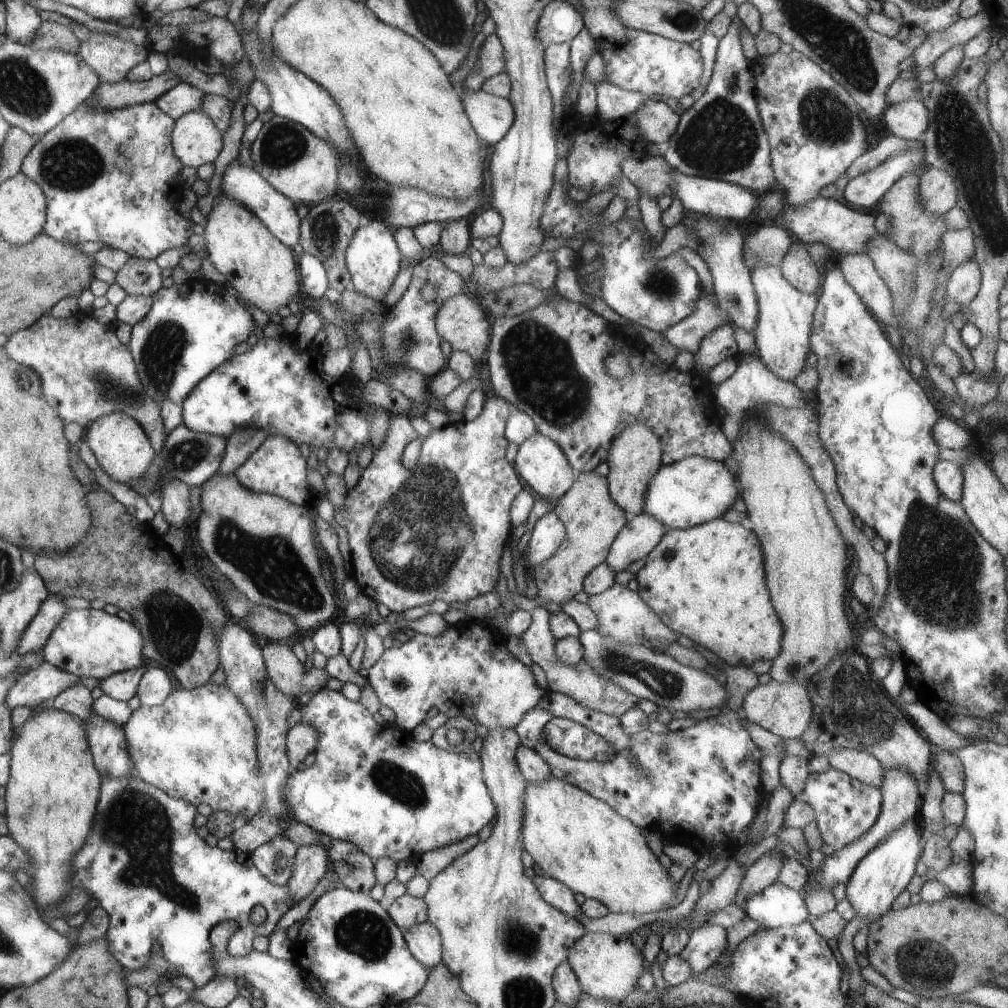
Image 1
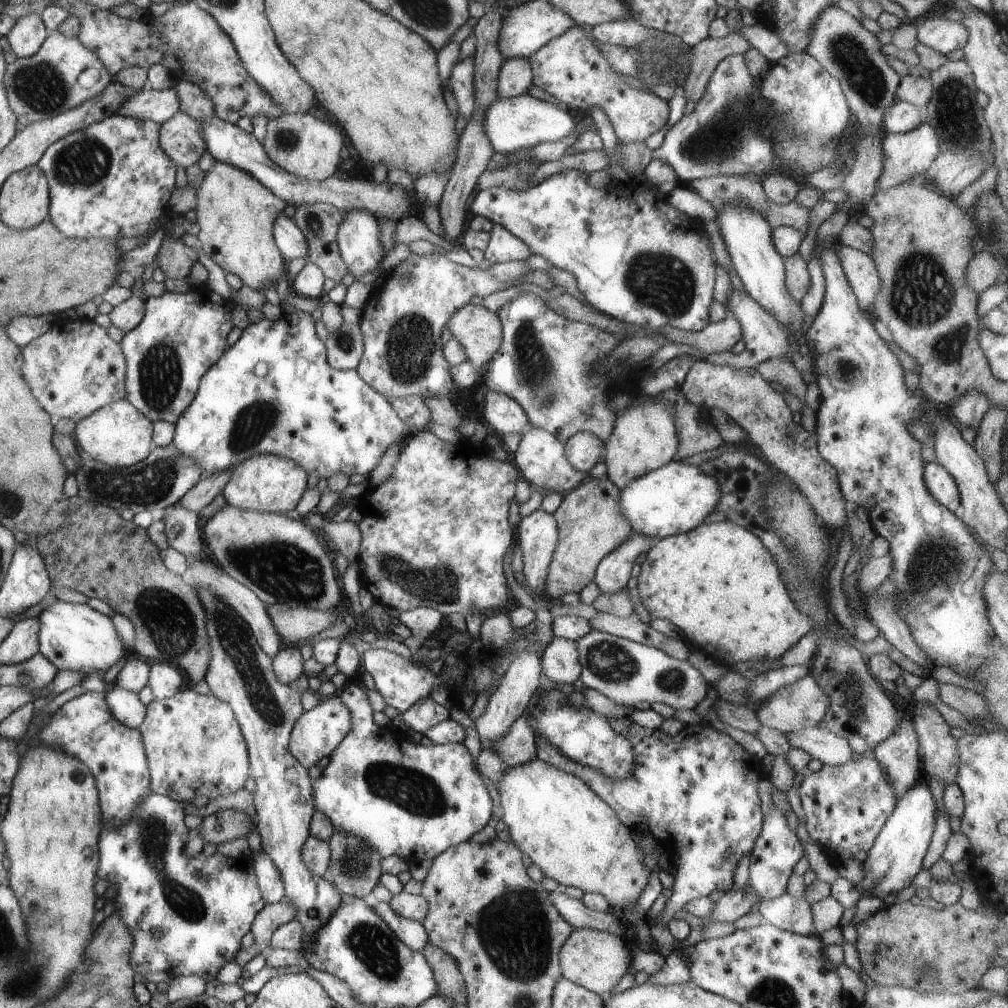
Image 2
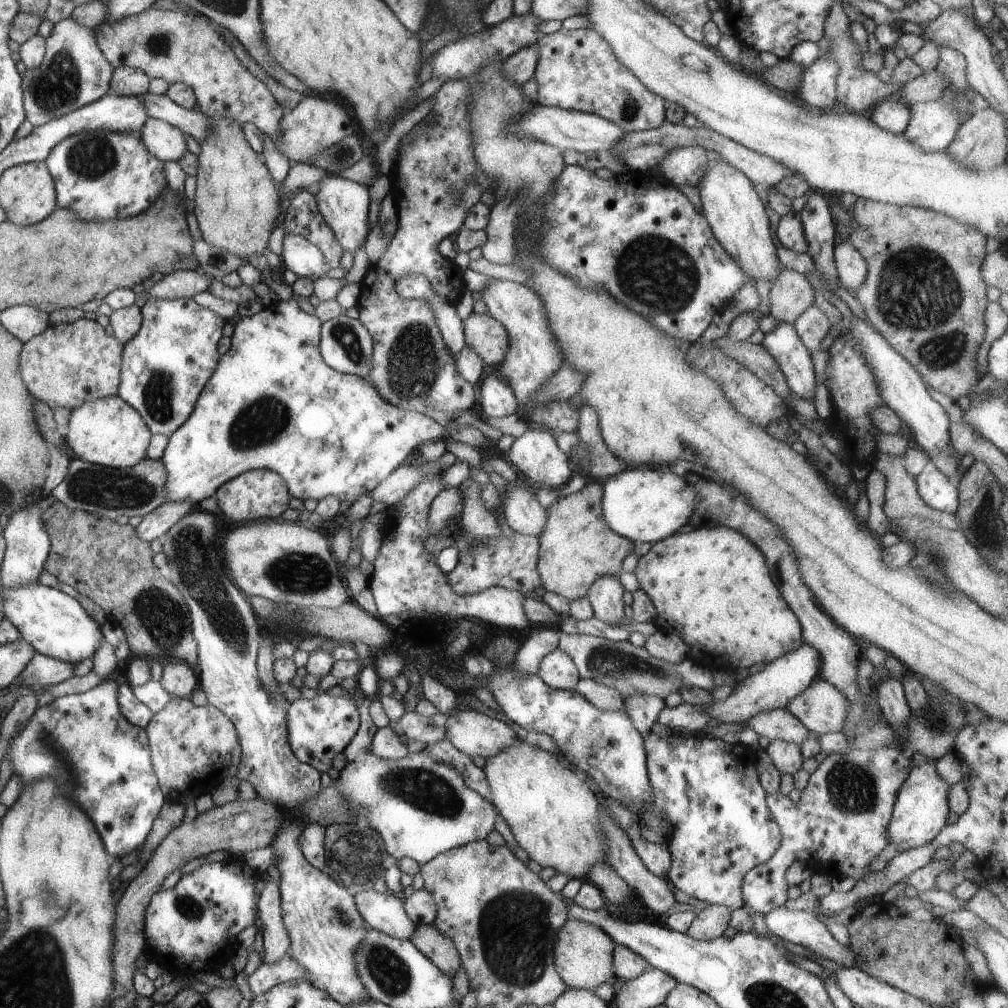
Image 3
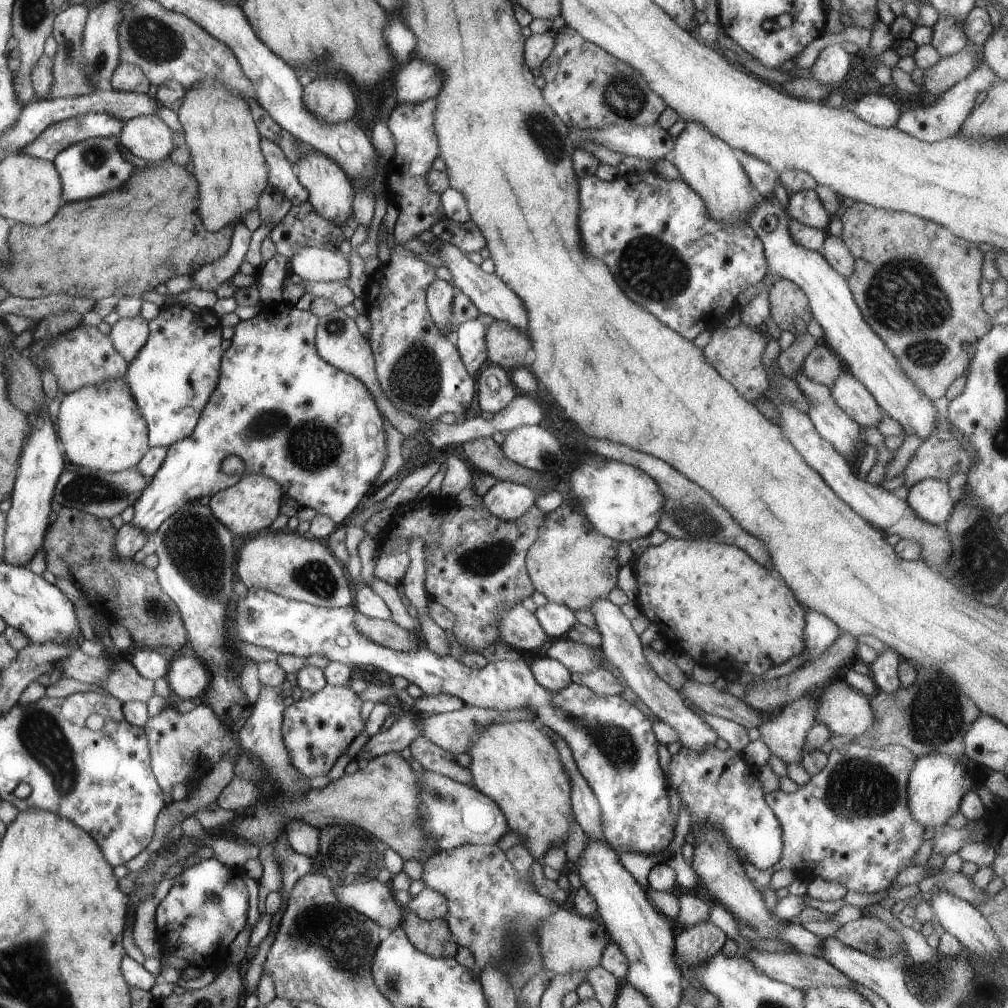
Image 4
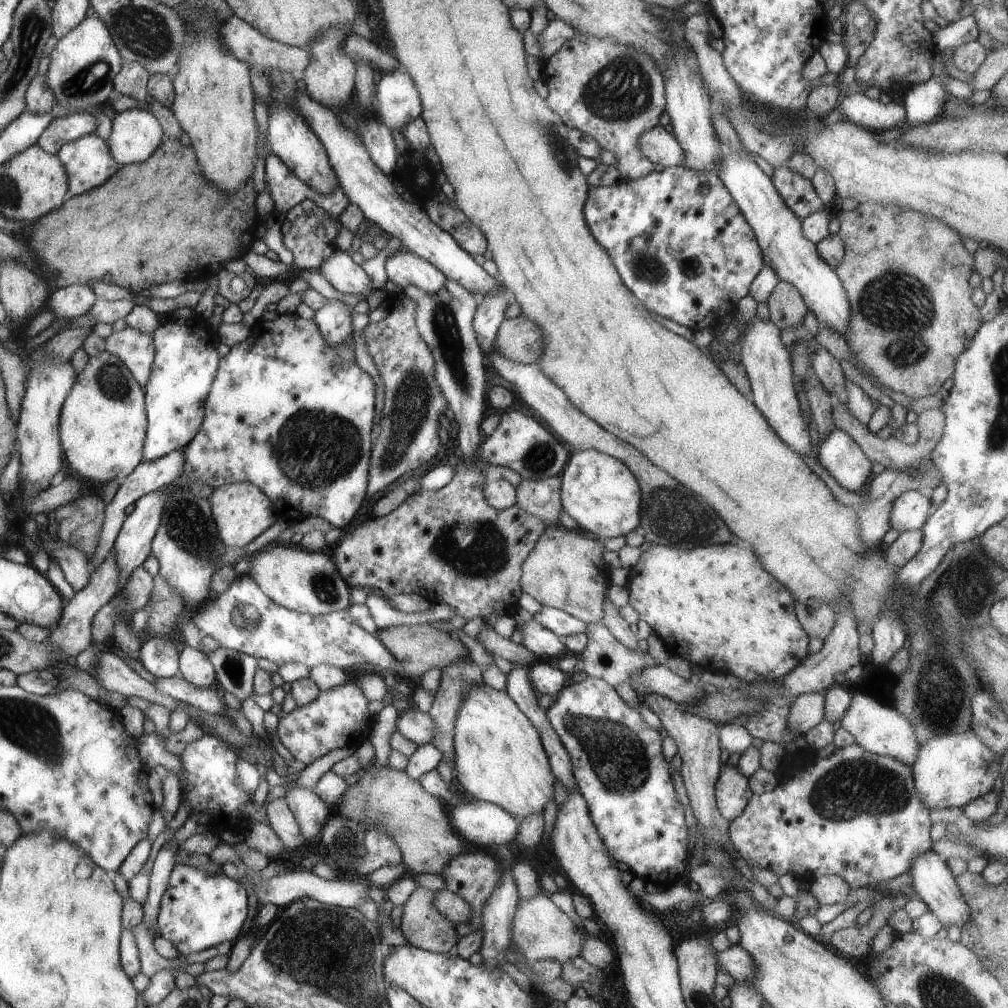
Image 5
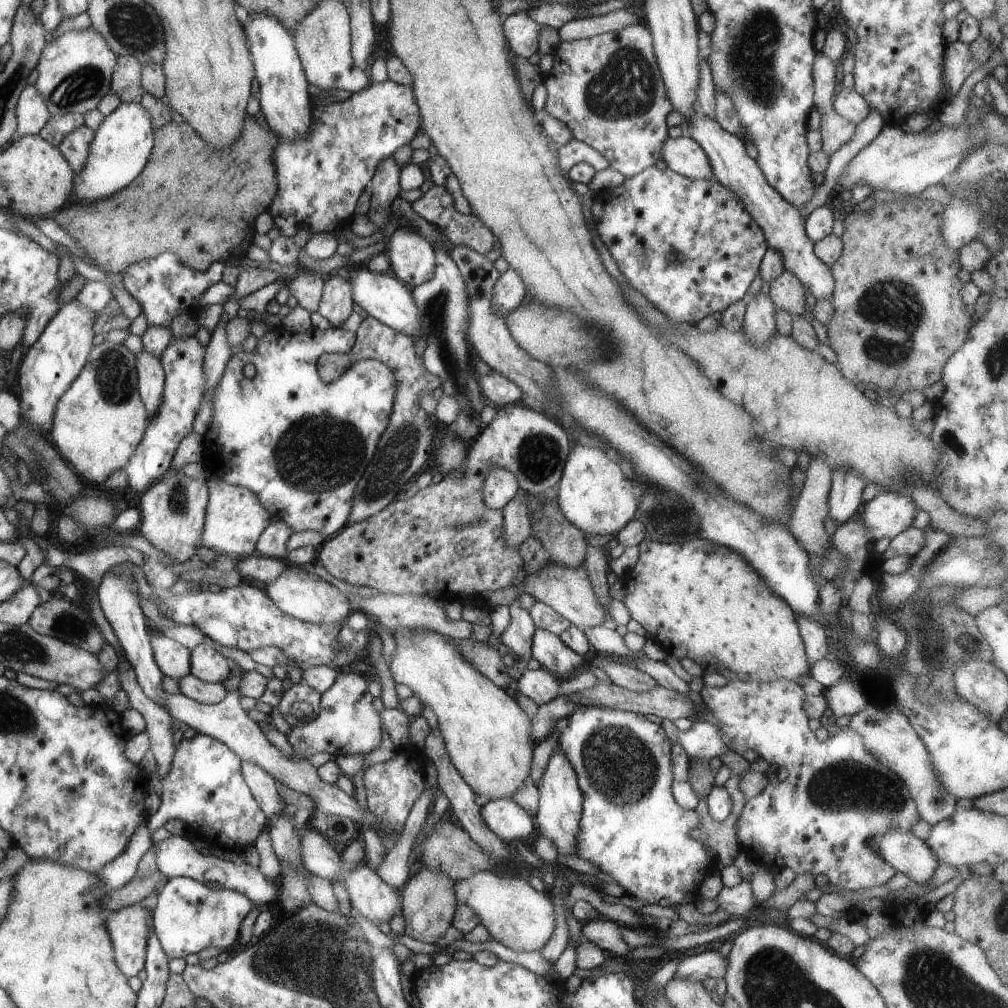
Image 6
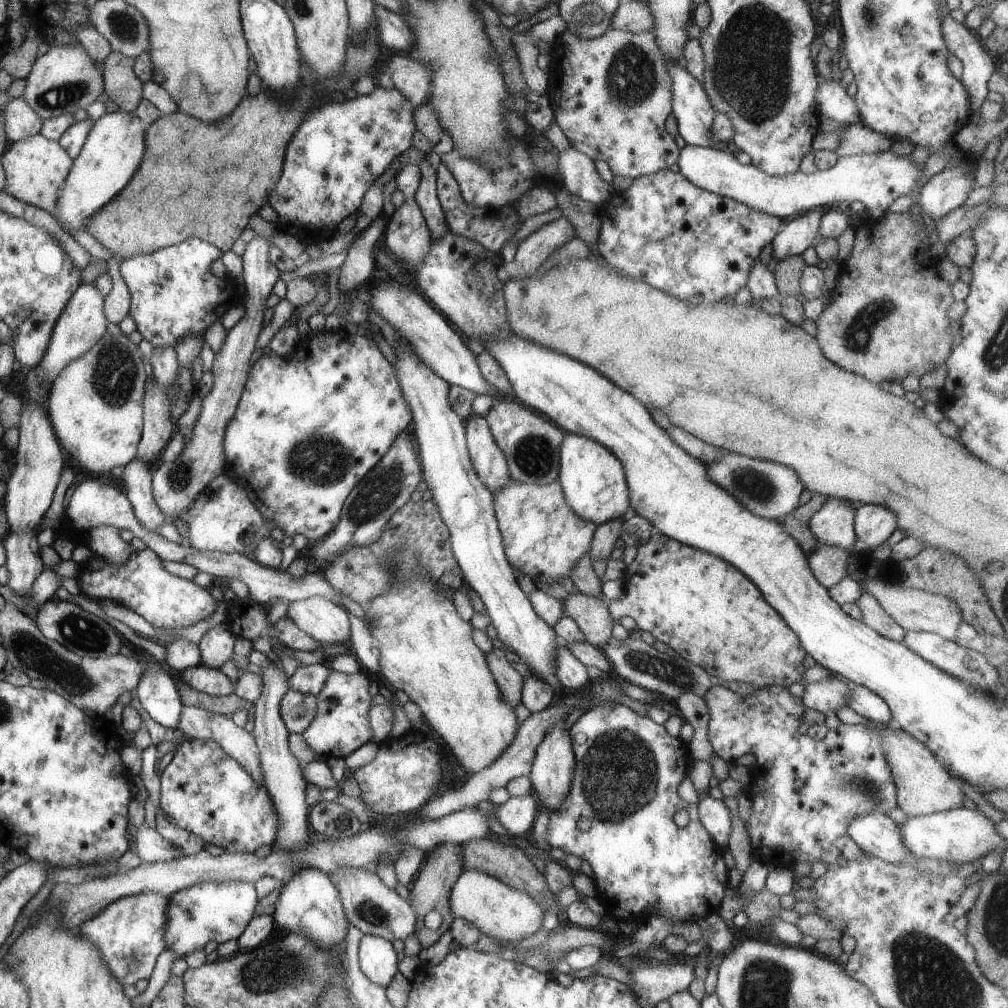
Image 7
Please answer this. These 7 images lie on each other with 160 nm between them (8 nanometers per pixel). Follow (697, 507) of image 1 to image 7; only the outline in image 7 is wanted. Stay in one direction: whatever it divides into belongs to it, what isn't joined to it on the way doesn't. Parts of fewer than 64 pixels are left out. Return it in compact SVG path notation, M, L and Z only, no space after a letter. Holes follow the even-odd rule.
M566 433L560 449L557 480L568 506L584 520L595 525L626 519L632 508L622 463L612 451L595 440Z

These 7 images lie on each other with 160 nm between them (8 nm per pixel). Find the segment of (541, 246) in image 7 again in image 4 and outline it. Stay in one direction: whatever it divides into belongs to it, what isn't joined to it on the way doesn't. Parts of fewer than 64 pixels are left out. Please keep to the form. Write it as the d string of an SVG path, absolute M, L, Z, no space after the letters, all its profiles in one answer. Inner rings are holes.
M478 316L478 318L460 323L453 335L453 341L458 349L461 361L465 369L472 375L482 370L486 362L487 348L484 335L488 326L488 318Z

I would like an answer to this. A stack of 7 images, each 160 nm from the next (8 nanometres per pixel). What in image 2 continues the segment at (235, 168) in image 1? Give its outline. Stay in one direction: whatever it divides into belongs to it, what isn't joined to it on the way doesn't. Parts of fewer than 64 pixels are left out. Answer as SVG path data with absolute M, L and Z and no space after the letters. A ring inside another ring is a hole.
M283 212L278 214L274 221L273 237L287 263L294 258L308 257L309 246L305 236L296 226L294 219L289 218Z

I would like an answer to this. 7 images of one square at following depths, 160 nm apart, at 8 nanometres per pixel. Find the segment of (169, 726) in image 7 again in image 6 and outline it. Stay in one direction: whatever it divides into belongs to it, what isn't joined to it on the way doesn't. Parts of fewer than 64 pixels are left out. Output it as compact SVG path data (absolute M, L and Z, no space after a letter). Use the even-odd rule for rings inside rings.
M126 561L111 566L97 586L97 599L106 620L113 628L114 634L125 652L125 657L131 664L138 684L142 687L146 696L163 706L166 694L162 688L164 673L158 668L157 661L154 660L152 638L148 634L147 617L144 615L140 605L138 585L132 571L133 565L130 561Z

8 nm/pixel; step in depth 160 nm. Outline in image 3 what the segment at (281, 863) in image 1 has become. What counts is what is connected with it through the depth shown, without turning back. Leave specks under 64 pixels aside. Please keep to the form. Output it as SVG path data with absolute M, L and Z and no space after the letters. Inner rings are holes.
M273 879L264 883L259 908L263 922L262 940L266 950L264 961L273 963L290 952L291 947L291 938L283 923L280 889Z

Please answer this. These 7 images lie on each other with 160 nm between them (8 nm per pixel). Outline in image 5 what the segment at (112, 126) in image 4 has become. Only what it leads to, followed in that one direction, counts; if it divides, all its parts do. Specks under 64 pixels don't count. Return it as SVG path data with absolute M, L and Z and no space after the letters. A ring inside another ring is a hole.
M86 111L66 112L57 116L37 140L47 153L56 154L59 148L84 135L94 135L98 120Z

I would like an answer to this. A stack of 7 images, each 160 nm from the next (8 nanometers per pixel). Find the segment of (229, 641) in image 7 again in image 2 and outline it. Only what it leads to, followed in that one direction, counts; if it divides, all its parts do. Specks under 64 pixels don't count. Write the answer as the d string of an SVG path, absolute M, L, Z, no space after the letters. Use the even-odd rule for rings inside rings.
M158 663L151 666L147 685L150 686L153 698L156 701L173 697L180 691L184 684L182 674L176 667L166 666L166 663Z

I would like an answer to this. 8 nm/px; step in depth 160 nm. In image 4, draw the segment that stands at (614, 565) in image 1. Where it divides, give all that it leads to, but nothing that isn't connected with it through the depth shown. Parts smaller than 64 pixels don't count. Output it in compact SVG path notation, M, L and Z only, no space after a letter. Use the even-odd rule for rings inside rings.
M608 597L596 599L589 608L595 618L595 626L600 631L602 640L601 646L609 662L616 666L616 673L624 676L626 682L632 690L638 695L638 698L651 709L659 720L663 720L676 730L680 737L682 747L690 747L705 751L708 747L715 747L719 736L692 710L684 705L684 696L681 692L668 686L657 672L647 663L644 656L644 646L632 624L623 613L620 607L612 603Z

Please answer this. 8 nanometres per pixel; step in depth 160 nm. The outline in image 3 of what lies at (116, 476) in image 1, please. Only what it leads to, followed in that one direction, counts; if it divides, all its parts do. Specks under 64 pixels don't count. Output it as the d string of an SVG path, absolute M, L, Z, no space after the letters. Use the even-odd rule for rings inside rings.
M116 394L89 401L74 409L69 418L65 444L70 456L103 467L125 469L137 465L148 456L153 435L141 413Z

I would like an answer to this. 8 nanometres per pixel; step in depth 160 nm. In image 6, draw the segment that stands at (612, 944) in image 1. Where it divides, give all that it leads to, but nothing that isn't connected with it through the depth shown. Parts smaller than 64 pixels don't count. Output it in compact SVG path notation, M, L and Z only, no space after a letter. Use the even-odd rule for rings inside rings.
M480 871L468 878L455 881L455 895L460 903L467 904L480 917L481 924L500 944L523 953L541 952L555 931L555 904L543 891L535 890L527 880L510 873Z

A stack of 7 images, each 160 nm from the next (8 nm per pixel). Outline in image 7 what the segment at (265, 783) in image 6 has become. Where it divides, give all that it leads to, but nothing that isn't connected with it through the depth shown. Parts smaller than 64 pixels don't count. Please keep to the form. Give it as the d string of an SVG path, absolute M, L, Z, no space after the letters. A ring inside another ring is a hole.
M185 706L174 730L180 730L182 734L190 736L191 739L215 740L231 757L238 760L245 767L246 772L252 774L253 780L257 781L258 785L264 784L259 748L255 743L254 737L244 728L236 725L232 721L231 715L214 714L202 708Z

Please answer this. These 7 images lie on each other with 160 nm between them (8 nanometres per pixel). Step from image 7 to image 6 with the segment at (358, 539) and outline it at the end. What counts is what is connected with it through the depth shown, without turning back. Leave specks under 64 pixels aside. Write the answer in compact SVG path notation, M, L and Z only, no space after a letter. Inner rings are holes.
M370 316L363 319L355 334L355 343L347 353L326 353L317 360L317 369L320 378L323 379L325 383L331 383L337 379L351 363L368 358L380 361L390 370L393 370L393 378L396 379L397 387L395 388L392 412L390 413L390 418L384 432L379 436L376 452L372 460L368 463L364 474L360 477L357 487L354 489L353 503L347 525L375 515L383 508L386 508L392 501L398 500L399 495L406 487L406 484L408 484L410 478L412 478L416 472L420 472L420 468L428 462L428 458L432 457L435 448L437 422L434 417L429 416L424 409L422 409L420 398L422 398L426 392L433 391L435 388L441 386L439 378L431 375L430 372L426 370L422 357L418 356L412 337L409 334L398 332L396 329Z

